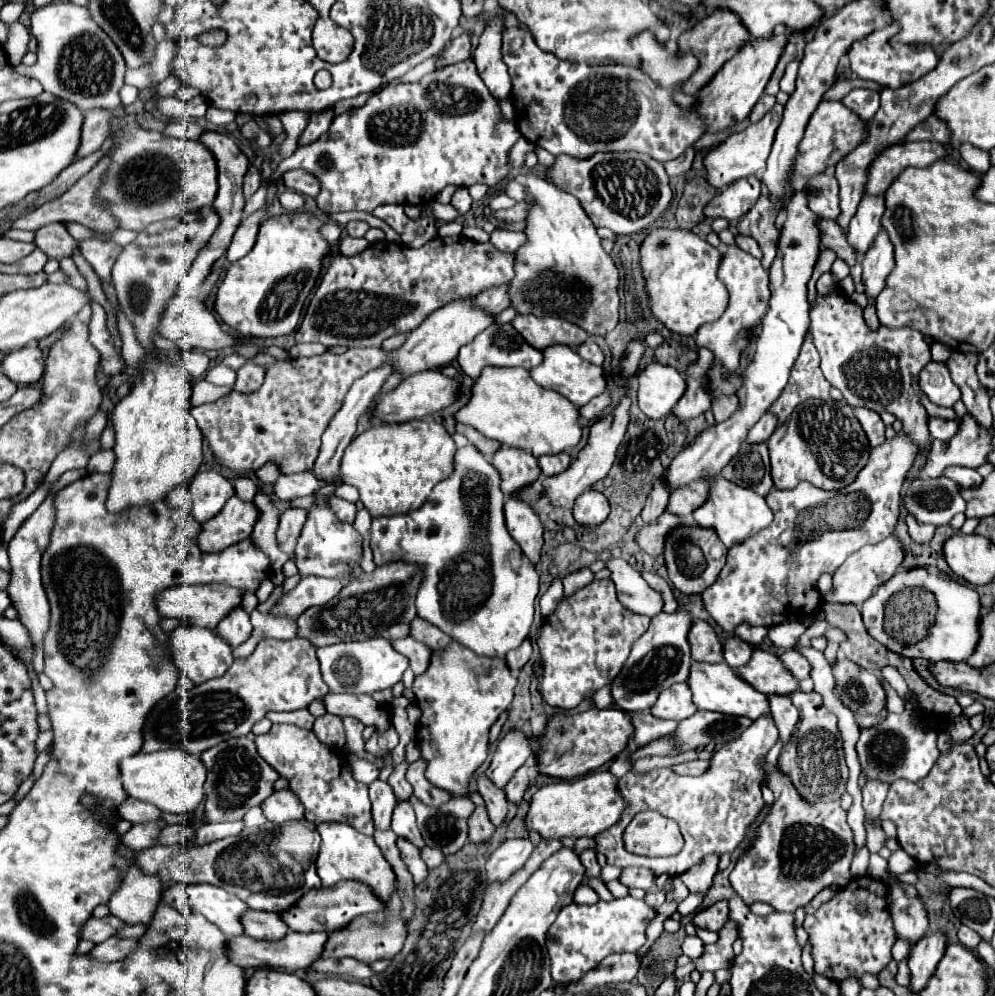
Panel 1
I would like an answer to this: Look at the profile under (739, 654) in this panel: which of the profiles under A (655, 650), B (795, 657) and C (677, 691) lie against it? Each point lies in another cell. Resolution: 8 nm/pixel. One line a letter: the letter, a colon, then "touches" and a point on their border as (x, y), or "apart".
A: apart
B: apart
C: apart

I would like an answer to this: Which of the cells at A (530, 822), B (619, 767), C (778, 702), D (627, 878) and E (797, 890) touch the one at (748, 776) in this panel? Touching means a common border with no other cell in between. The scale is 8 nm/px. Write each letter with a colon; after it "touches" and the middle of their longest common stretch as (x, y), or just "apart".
A: touches (621, 812)
B: touches (624, 775)
C: touches (775, 725)
D: touches (643, 867)
E: touches (762, 769)

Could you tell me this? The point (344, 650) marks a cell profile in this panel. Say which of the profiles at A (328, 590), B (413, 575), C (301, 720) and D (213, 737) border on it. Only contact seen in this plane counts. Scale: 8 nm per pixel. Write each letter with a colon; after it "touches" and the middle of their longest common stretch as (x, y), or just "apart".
A: apart
B: touches (355, 640)
C: apart
D: touches (320, 671)

